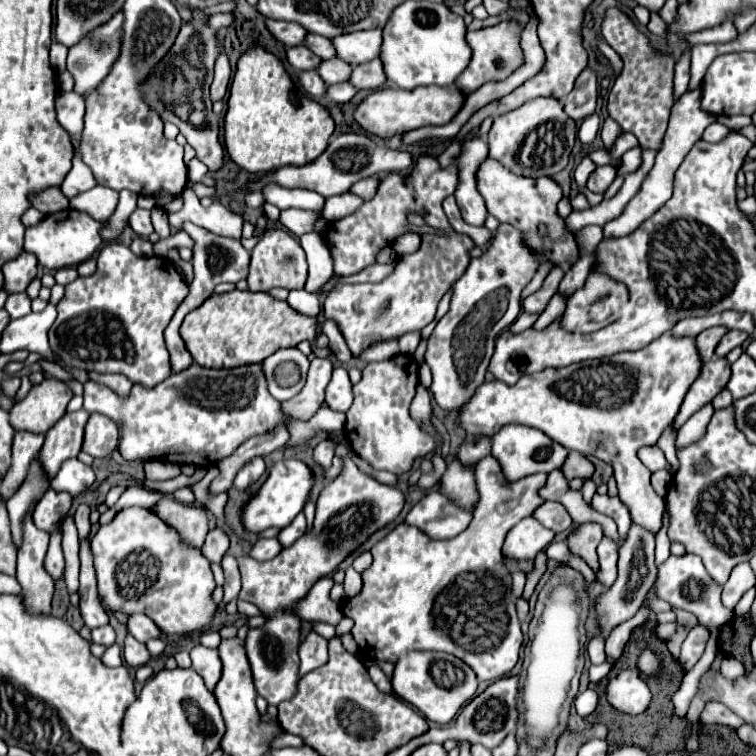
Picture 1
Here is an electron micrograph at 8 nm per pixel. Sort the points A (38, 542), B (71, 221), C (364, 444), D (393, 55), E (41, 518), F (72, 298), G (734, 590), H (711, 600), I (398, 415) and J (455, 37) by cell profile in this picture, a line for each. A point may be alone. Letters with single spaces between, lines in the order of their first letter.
A
B
C I
D J
E
F
G
H

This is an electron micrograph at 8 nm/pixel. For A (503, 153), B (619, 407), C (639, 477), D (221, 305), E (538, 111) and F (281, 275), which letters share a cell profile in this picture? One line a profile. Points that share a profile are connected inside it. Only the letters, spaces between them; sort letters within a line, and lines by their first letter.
A E
B C
D
F

